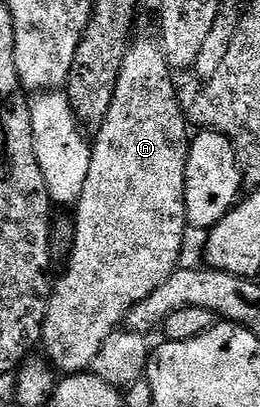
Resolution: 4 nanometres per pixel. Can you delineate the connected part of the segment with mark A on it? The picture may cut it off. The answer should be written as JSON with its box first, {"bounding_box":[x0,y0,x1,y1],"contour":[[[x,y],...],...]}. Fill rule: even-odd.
{"bounding_box":[41,37,192,375],"contour":[[[153,37],[127,45],[112,104],[102,125],[97,127],[95,134],[98,135],[92,138],[88,180],[84,180],[84,192],[80,192],[73,215],[74,247],[69,262],[65,263],[62,279],[53,283],[42,325],[41,349],[46,349],[44,354],[50,366],[63,375],[89,371],[102,342],[119,329],[127,312],[179,269],[182,237],[188,233],[184,180],[192,134],[186,131],[187,111],[178,103],[178,90],[170,76],[171,66]]]}

